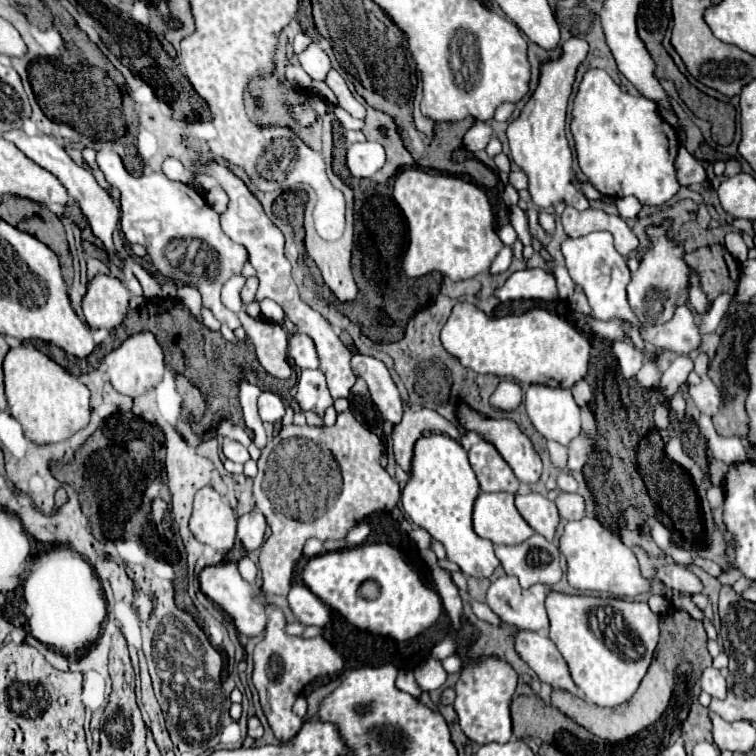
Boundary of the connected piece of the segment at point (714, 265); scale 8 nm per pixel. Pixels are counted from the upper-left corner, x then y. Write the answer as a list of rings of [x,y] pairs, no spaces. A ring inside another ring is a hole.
[[[706,247],[706,249],[696,249],[696,251],[692,251],[692,253],[686,253],[686,257],[684,257],[686,263],[700,273],[700,283],[702,283],[702,289],[704,289],[704,293],[708,295],[708,301],[710,301],[710,303],[712,303],[720,293],[736,295],[738,275],[734,277],[734,275],[730,273],[730,267],[728,267],[726,259],[720,257],[722,251],[724,251],[724,255],[726,255],[726,249],[724,249],[724,247],[722,247],[722,249],[714,249],[714,251],[712,251],[710,247]]]

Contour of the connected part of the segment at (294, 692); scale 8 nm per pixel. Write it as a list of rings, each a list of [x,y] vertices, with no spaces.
[[[268,607],[266,633],[264,633],[264,639],[254,649],[252,683],[260,695],[260,705],[262,705],[262,711],[274,731],[274,737],[280,743],[290,743],[302,725],[302,721],[292,711],[296,697],[314,679],[330,675],[330,673],[338,673],[344,667],[344,659],[332,649],[332,645],[326,639],[322,639],[322,637],[314,637],[314,639],[290,637],[284,633],[284,625],[286,625],[286,621],[284,621],[282,611]]]

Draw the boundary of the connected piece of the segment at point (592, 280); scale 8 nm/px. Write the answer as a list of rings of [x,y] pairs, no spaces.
[[[594,231],[576,239],[568,237],[566,241],[562,241],[560,249],[566,259],[566,269],[574,279],[574,283],[586,293],[594,317],[600,321],[618,319],[630,323],[629,337],[637,347],[644,349],[644,342],[637,331],[638,319],[626,301],[626,285],[630,283],[630,269],[626,265],[626,259],[616,251],[610,233]]]

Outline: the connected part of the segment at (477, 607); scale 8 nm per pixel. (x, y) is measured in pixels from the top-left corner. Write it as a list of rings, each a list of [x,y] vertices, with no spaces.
[[[474,601],[474,603],[472,603],[472,609],[474,609],[474,613],[476,613],[478,619],[488,621],[490,625],[496,625],[496,627],[504,627],[502,619],[500,619],[500,617],[498,617],[486,603],[478,603],[478,601]]]

